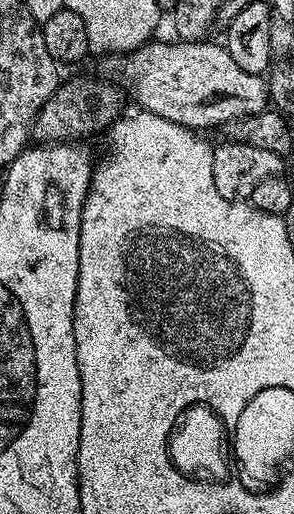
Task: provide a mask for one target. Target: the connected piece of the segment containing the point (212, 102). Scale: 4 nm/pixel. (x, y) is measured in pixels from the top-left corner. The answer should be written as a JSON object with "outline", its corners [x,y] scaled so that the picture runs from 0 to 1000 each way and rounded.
{"outline":[[[616,78],[602,86],[510,82],[449,101],[340,111],[340,146],[466,193],[469,212],[541,222],[599,241],[701,253],[721,241],[762,245],[830,226],[864,226],[918,208],[915,167],[898,146],[840,144],[799,123],[762,84]]]}

